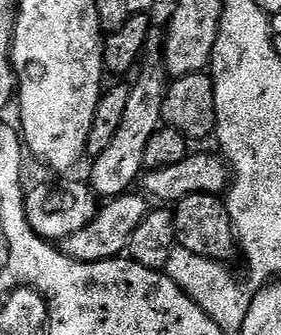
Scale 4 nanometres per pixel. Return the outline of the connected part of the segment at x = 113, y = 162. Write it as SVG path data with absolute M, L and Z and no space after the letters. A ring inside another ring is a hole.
M158 36L147 38L147 48L141 65L143 74L136 79L135 85L130 86L129 104L125 106L125 115L121 118L121 127L117 127L117 135L113 135L113 143L105 147L101 156L94 158L91 164L91 178L89 184L92 193L103 199L119 197L128 192L131 185L140 180L144 172L145 146L148 145L152 135L161 128L163 120L163 100L167 94L169 78L163 64L163 50ZM103 196L103 197L102 197Z

